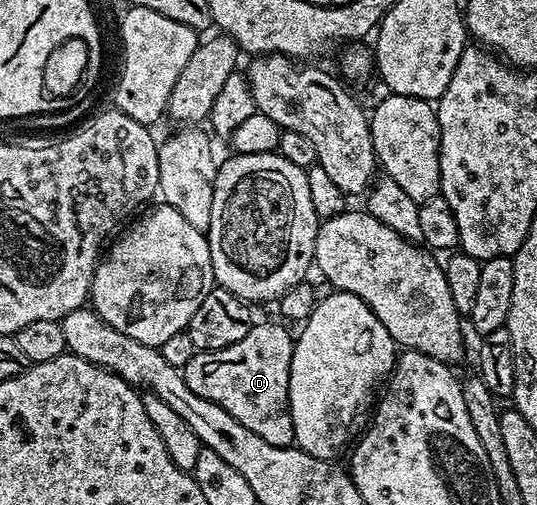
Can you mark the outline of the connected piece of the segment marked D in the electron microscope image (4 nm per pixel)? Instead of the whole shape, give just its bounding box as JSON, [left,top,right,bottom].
[182,322,295,446]

